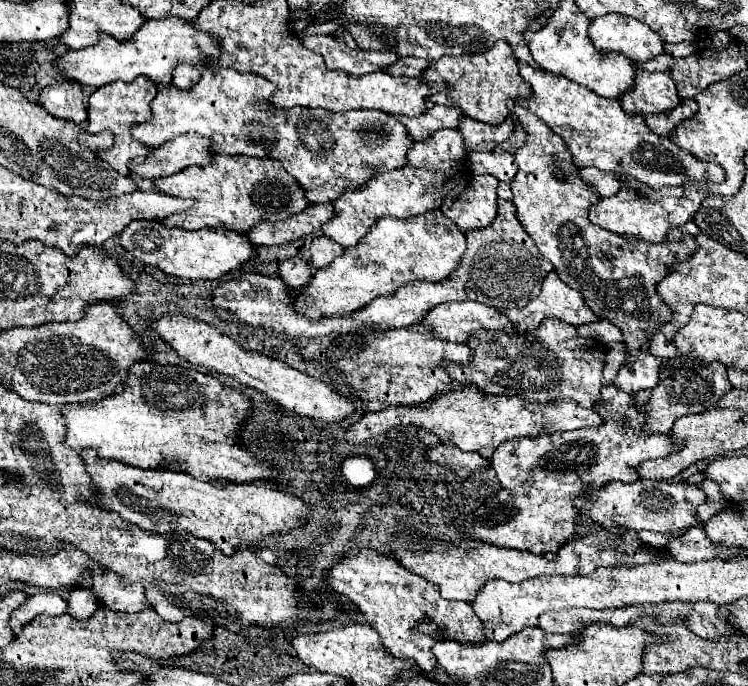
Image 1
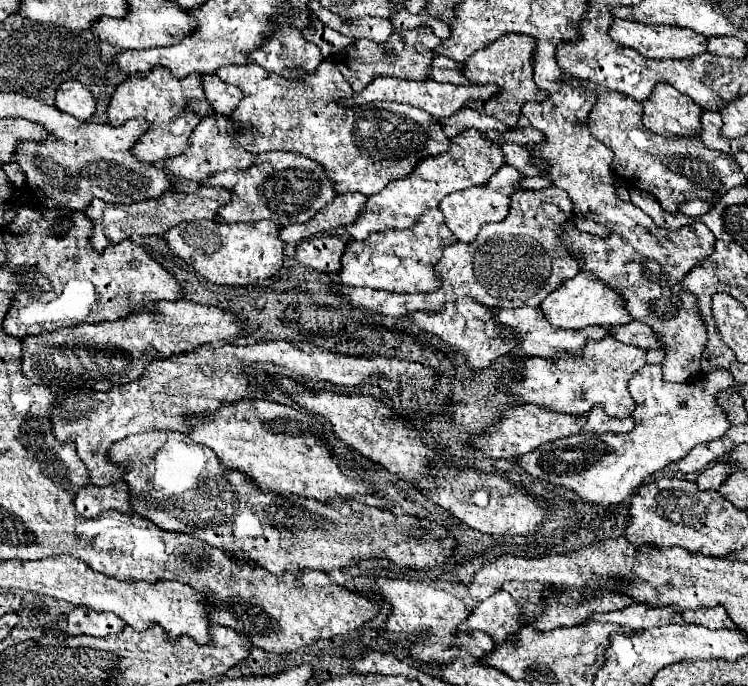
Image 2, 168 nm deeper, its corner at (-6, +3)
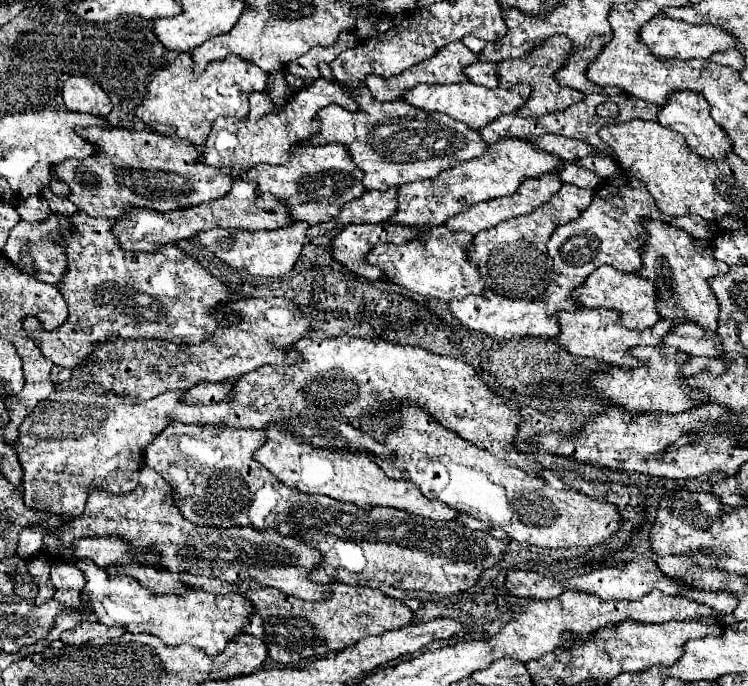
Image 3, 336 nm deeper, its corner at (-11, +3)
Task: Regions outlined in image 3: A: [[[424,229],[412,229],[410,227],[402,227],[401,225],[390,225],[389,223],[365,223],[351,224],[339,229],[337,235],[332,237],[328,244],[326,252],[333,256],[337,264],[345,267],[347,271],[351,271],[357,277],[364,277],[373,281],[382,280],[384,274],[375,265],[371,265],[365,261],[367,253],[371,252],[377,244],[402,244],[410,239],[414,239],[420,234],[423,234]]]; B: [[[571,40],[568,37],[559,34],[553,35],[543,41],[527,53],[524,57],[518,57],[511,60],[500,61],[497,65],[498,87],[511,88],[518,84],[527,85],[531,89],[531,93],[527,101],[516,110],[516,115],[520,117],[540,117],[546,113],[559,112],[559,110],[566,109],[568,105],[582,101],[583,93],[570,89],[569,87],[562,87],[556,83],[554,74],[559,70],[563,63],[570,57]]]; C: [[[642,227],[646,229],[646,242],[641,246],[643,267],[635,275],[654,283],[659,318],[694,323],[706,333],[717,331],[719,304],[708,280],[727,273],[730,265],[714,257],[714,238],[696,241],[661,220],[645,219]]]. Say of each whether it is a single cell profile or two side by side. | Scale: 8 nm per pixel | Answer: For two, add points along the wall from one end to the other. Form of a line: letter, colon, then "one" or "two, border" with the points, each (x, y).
A: one
B: one
C: one

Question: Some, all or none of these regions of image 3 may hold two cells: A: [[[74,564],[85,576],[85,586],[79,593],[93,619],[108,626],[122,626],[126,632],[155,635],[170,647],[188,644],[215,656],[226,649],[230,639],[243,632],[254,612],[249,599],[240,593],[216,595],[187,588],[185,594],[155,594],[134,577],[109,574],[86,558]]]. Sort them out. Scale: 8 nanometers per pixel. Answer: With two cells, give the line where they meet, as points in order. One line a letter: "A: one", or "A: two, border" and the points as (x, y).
A: one

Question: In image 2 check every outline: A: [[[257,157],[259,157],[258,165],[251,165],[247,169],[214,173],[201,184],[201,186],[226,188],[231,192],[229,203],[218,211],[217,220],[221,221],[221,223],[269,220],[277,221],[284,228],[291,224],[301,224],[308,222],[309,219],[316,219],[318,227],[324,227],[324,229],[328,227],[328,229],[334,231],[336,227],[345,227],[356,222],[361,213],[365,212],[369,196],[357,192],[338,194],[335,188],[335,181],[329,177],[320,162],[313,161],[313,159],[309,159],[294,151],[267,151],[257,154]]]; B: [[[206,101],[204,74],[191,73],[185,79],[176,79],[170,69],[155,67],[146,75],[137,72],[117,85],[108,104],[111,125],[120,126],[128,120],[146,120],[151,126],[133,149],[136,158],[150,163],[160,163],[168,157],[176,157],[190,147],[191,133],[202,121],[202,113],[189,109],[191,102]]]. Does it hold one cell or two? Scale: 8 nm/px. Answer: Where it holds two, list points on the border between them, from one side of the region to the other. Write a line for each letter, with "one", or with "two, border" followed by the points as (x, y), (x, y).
A: two, border (338, 195), (325, 206), (313, 218)
B: one

